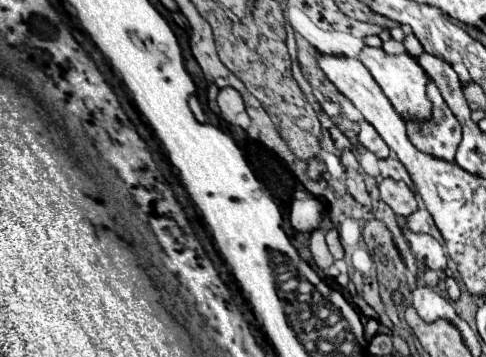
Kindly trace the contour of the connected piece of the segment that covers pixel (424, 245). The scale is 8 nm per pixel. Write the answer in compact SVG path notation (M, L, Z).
M404 227L404 237L414 253L414 257L424 263L426 267L434 269L434 271L444 271L446 269L446 253L444 253L444 247L432 237L432 235L426 235L426 233L416 233L408 227Z

